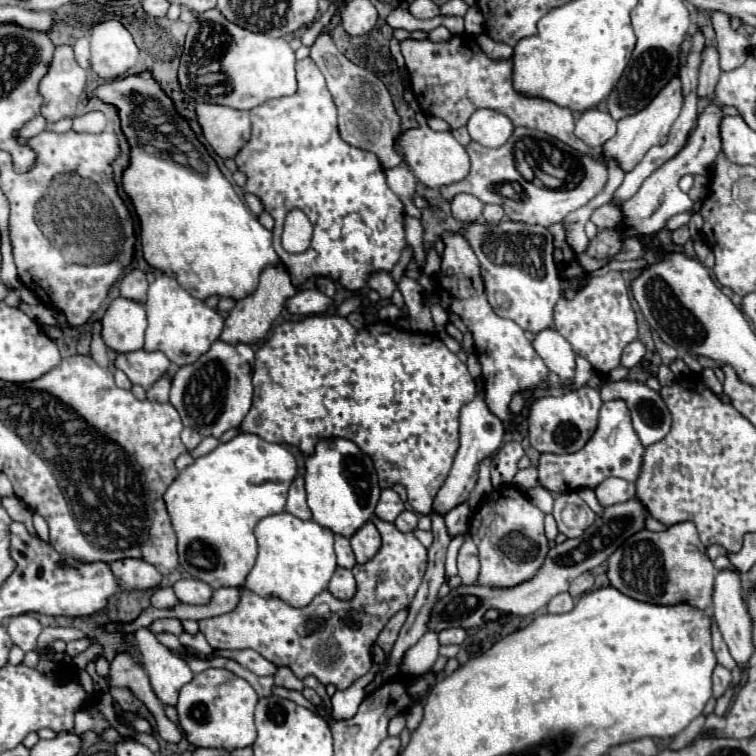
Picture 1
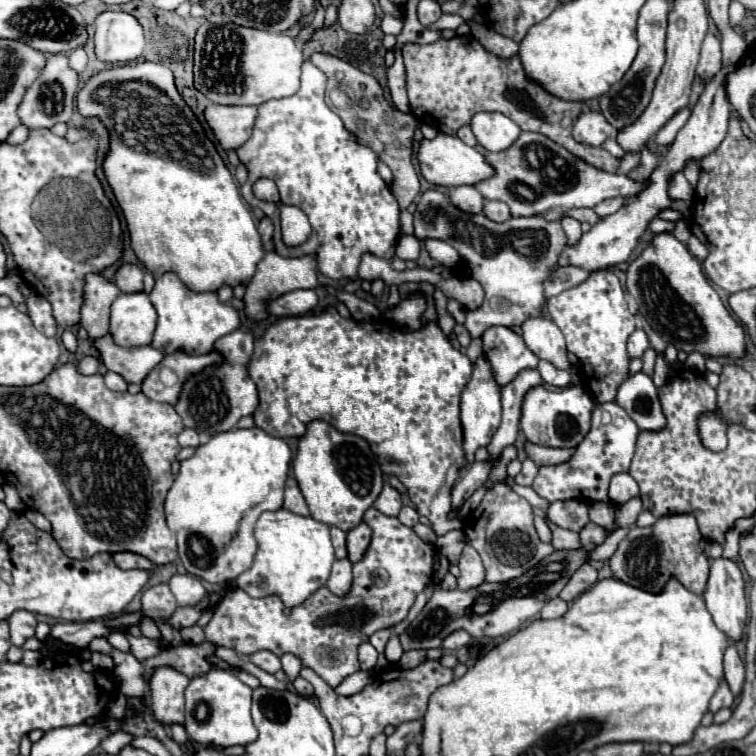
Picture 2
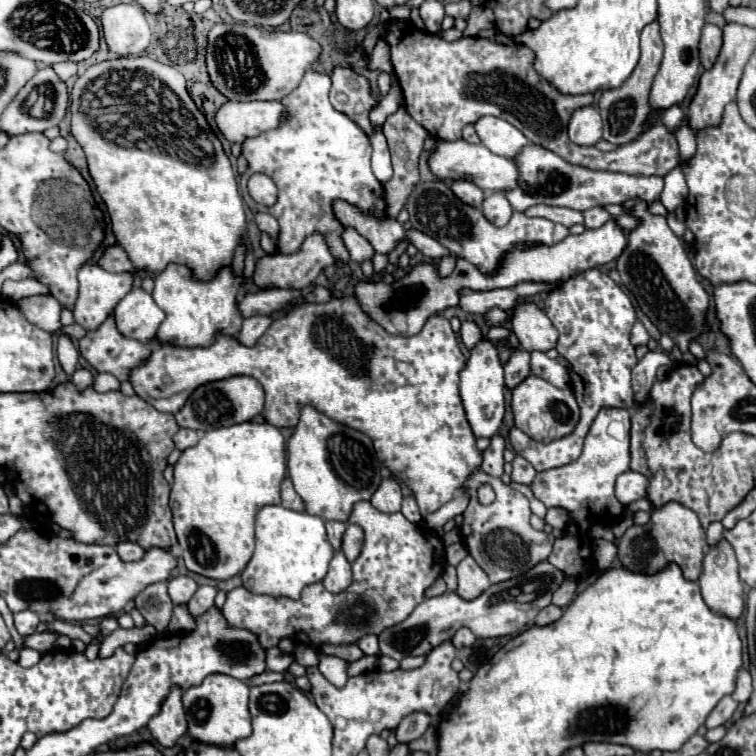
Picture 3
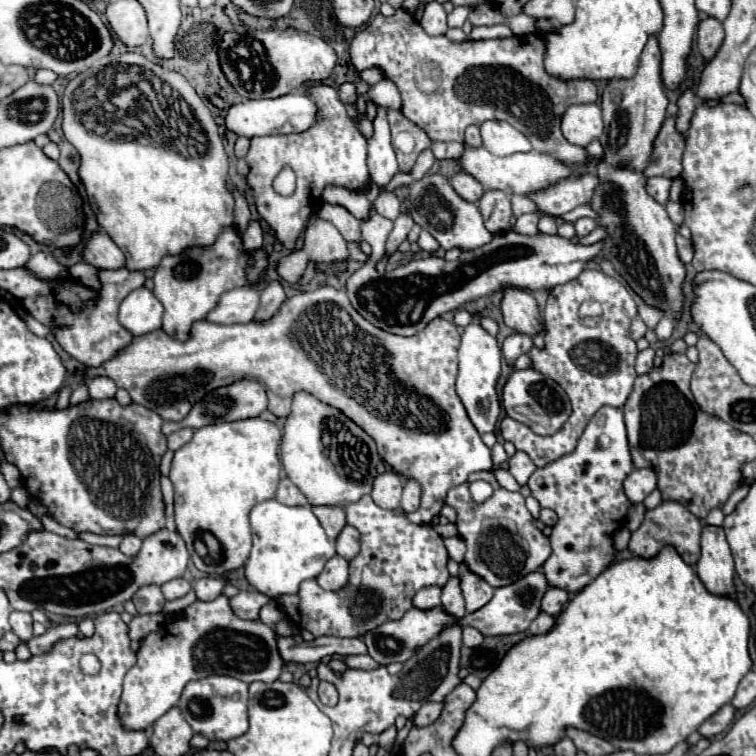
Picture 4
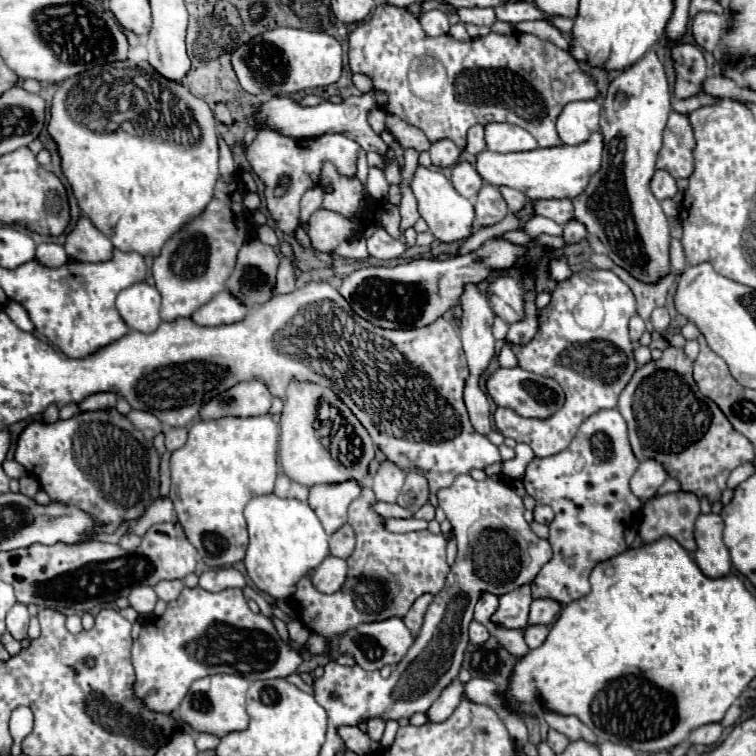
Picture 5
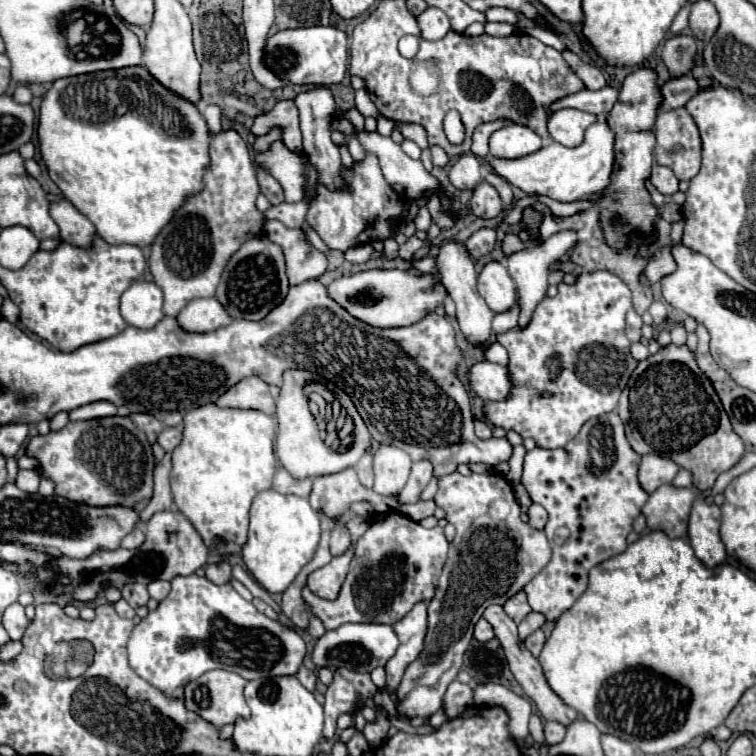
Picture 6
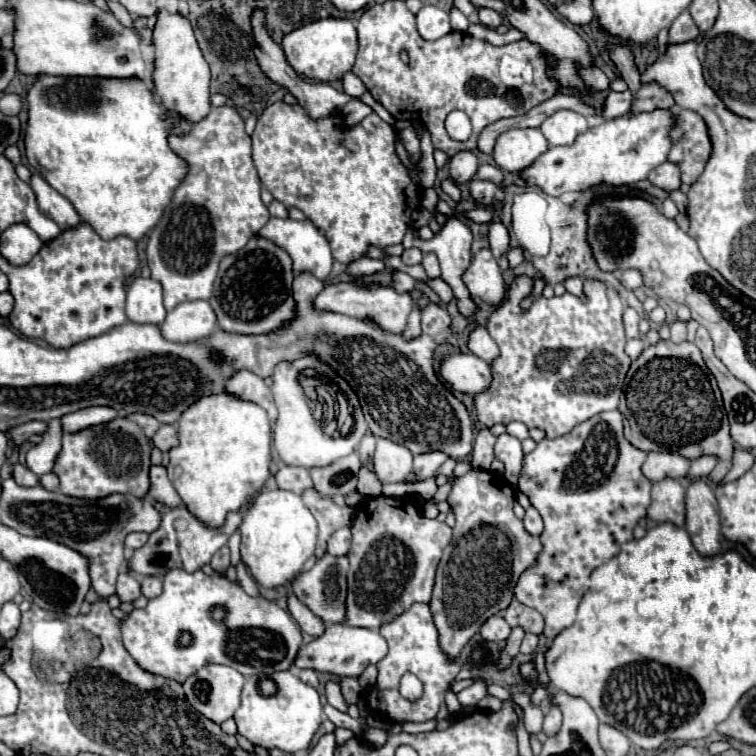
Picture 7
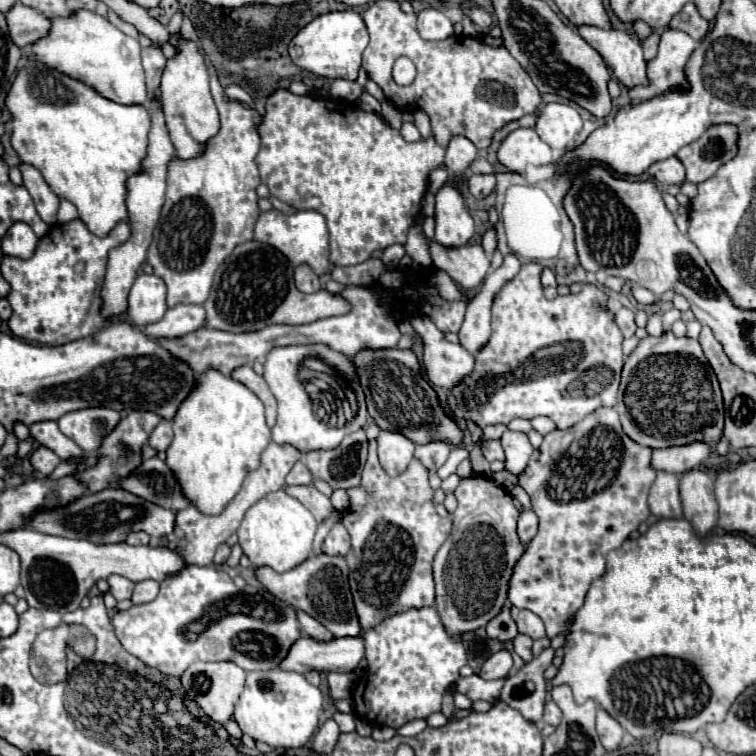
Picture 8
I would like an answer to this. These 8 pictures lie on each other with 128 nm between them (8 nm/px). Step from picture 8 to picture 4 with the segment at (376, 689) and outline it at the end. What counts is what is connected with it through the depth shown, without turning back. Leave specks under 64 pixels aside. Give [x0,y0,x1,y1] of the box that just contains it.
[414,586,442,608]

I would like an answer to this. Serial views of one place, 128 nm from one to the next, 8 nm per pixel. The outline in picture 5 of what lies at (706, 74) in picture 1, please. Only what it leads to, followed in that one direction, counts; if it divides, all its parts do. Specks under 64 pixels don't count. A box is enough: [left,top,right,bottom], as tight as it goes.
[692,12,726,52]

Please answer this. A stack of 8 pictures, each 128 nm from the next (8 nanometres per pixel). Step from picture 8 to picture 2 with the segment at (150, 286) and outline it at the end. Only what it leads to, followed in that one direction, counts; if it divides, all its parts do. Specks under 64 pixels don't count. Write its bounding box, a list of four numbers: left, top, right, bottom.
[110,292,156,348]

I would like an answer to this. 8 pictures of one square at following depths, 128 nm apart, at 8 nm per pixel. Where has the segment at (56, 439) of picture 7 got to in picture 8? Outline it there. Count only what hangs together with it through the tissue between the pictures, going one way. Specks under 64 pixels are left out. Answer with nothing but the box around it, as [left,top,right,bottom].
[30,446,60,476]

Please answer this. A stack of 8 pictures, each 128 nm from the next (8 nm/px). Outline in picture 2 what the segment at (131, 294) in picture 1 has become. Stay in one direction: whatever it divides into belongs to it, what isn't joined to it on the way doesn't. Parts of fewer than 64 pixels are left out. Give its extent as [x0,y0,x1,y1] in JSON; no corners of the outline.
[116,264,144,294]

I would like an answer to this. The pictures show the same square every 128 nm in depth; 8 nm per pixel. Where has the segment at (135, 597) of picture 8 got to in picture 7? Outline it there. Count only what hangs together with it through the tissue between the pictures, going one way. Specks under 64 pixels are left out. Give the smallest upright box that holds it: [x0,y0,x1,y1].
[142,576,162,598]

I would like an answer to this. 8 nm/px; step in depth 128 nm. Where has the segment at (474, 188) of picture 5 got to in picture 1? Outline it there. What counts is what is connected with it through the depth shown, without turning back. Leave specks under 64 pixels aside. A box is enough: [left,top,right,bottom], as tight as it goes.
[452,194,482,222]

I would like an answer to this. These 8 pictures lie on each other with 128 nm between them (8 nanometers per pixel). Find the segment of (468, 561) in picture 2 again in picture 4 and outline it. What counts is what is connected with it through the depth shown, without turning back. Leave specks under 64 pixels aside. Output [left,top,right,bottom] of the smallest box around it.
[458,562,494,612]

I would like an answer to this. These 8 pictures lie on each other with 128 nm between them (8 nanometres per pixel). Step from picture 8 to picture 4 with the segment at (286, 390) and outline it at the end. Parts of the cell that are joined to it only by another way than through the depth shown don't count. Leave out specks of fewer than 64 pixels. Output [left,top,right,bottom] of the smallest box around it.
[280,392,380,508]

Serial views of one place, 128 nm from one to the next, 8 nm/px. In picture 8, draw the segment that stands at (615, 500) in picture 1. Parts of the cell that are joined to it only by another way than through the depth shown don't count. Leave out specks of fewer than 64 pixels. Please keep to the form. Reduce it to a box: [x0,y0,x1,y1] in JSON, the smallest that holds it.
[650,444,710,474]

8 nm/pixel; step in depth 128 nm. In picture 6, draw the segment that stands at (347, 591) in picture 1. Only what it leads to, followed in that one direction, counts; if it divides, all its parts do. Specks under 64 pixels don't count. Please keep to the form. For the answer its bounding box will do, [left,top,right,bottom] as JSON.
[308,548,352,600]

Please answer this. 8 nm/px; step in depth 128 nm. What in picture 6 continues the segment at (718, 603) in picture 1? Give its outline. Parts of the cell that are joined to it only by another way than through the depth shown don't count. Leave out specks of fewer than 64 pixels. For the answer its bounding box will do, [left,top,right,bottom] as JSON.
[688,498,726,568]

